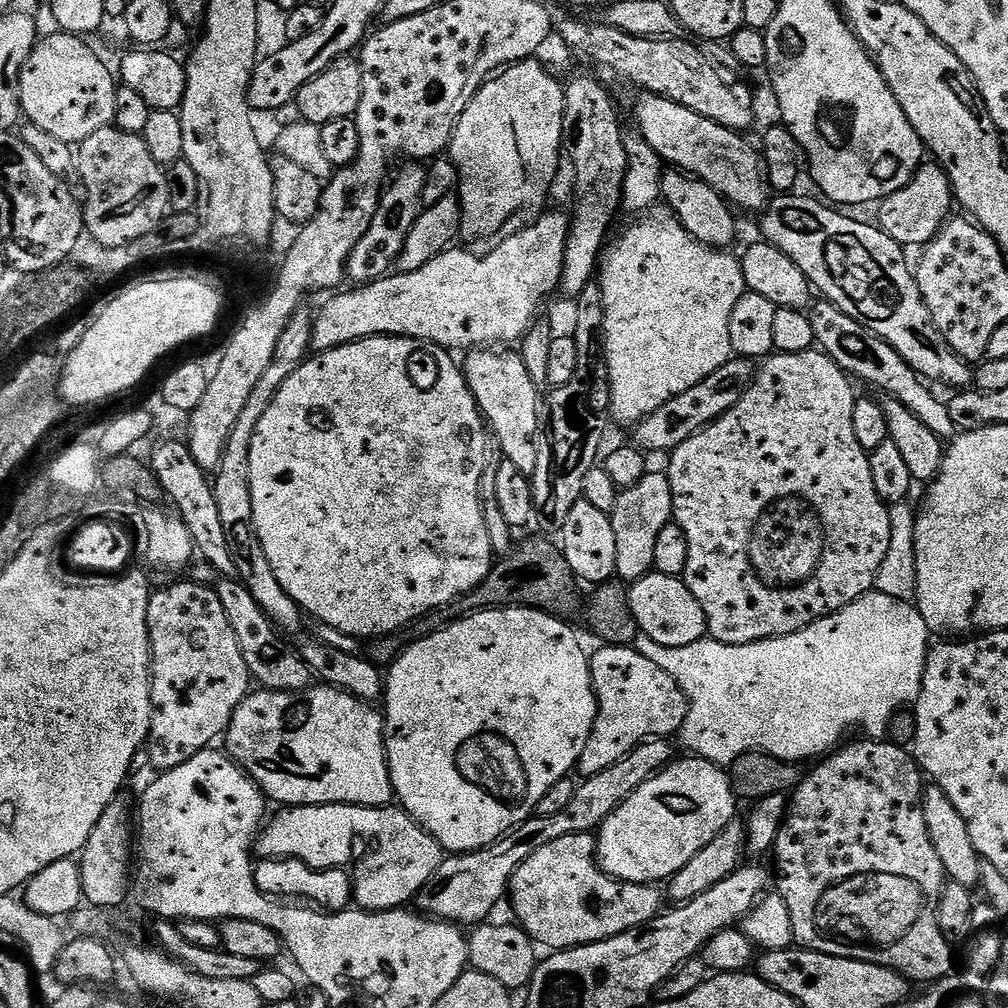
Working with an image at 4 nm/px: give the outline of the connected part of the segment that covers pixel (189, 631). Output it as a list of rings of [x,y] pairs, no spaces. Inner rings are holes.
[[[185,582],[185,584],[172,584],[161,592],[153,591],[148,597],[148,637],[152,643],[152,725],[148,731],[146,753],[148,752],[149,762],[156,767],[155,771],[161,773],[182,766],[182,762],[215,745],[212,743],[227,733],[228,723],[232,720],[234,710],[238,710],[245,696],[249,695],[250,677],[246,661],[242,659],[242,650],[238,650],[238,638],[234,638],[234,630],[230,630],[230,621],[226,619],[226,610],[222,610],[222,602],[218,602],[215,591],[209,585]]]

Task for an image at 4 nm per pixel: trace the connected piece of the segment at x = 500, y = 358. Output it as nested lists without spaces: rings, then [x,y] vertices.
[[[488,346],[469,351],[465,356],[468,357],[462,360],[462,371],[468,389],[472,391],[495,443],[496,440],[500,443],[503,459],[514,462],[522,474],[531,478],[538,466],[538,433],[542,428],[542,416],[536,413],[538,389],[534,382],[530,382],[526,362],[522,362],[519,351],[493,350]]]

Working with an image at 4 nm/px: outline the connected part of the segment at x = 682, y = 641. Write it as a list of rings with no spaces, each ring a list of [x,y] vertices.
[[[654,570],[641,580],[635,580],[628,588],[628,601],[637,629],[643,635],[654,638],[658,646],[690,646],[690,642],[705,639],[708,630],[706,614],[681,577],[658,574]]]

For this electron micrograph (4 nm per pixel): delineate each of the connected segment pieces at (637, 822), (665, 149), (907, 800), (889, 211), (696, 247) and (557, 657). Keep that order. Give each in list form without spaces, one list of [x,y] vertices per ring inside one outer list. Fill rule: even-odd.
[[[677,759],[657,776],[642,782],[618,810],[600,823],[596,860],[608,876],[635,884],[671,881],[694,854],[710,846],[716,835],[737,819],[738,799],[729,773],[709,760],[687,759]]]
[[[641,91],[636,100],[635,127],[640,129],[642,138],[654,146],[654,150],[664,160],[665,165],[673,169],[695,176],[696,179],[706,182],[719,196],[723,196],[733,209],[745,208],[748,212],[759,213],[767,205],[770,199],[768,187],[768,173],[764,170],[764,162],[759,151],[752,149],[752,144],[741,133],[733,128],[722,126],[710,118],[702,118],[694,110],[682,106],[665,96],[659,96],[653,92]]]
[[[884,738],[863,739],[857,744],[846,745],[845,743],[839,750],[825,755],[815,765],[817,768],[812,768],[791,793],[786,819],[780,826],[780,833],[774,845],[774,857],[776,856],[774,888],[790,910],[790,923],[794,925],[794,941],[799,947],[838,958],[854,958],[893,968],[905,976],[909,982],[916,983],[917,980],[918,983],[924,984],[920,986],[928,986],[935,981],[945,979],[951,973],[948,971],[952,968],[952,948],[948,945],[951,944],[949,937],[943,934],[928,936],[932,928],[934,932],[936,907],[940,905],[946,873],[942,866],[942,858],[938,858],[938,853],[934,851],[934,842],[930,842],[930,830],[926,828],[926,814],[922,812],[926,780],[921,773],[920,765],[916,763],[915,755],[909,749],[907,752],[896,744],[887,744],[889,741]]]
[[[924,162],[912,175],[912,181],[902,186],[902,190],[879,201],[878,208],[880,208],[878,226],[887,236],[894,238],[894,242],[898,242],[901,246],[909,246],[908,244],[923,246],[936,235],[936,229],[951,213],[948,211],[954,208],[952,184],[939,164]]]
[[[657,206],[641,215],[603,253],[598,283],[606,310],[602,343],[604,363],[608,365],[608,384],[612,388],[611,419],[635,426],[670,398],[686,394],[698,382],[710,378],[714,370],[733,359],[730,346],[730,314],[745,292],[739,259],[728,250],[711,248],[698,242],[678,222],[667,206]]]
[[[488,608],[484,612],[473,612],[462,620],[453,620],[447,628],[435,632],[433,636],[425,636],[423,640],[409,643],[387,669],[382,715],[384,751],[388,753],[392,790],[399,807],[431,834],[445,853],[476,852],[479,848],[488,848],[497,840],[503,840],[513,830],[532,819],[538,802],[546,798],[546,790],[550,790],[554,782],[565,779],[571,773],[568,771],[571,768],[573,771],[579,765],[582,750],[586,750],[586,742],[594,730],[596,691],[592,685],[589,653],[584,653],[575,630],[560,620],[563,619],[559,615],[539,612],[536,608]]]

